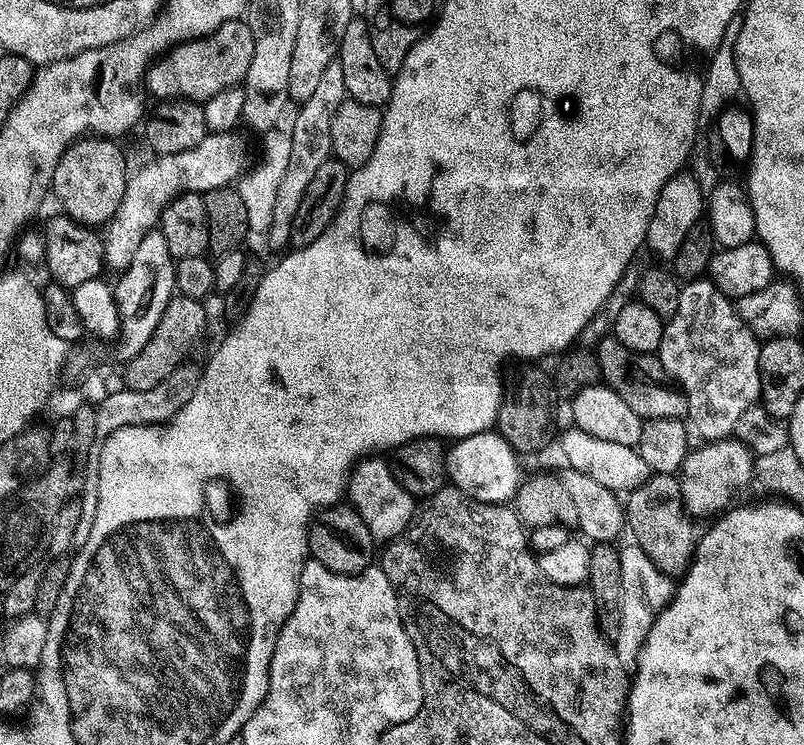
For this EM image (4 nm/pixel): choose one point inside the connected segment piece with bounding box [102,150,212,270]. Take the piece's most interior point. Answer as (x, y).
(165, 177)

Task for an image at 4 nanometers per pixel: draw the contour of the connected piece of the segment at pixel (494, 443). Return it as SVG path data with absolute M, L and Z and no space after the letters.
M499 431L461 436L453 444L456 445L449 447L446 452L451 487L483 504L508 504L515 501L516 492L522 483L522 460L518 454L516 457L517 449Z

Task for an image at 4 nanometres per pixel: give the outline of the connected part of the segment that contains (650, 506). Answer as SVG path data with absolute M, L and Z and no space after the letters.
M666 472L649 475L644 484L627 493L624 514L627 531L636 535L635 543L665 575L676 578L687 572L698 543L698 532L692 529L693 521L684 511L680 481L675 475Z

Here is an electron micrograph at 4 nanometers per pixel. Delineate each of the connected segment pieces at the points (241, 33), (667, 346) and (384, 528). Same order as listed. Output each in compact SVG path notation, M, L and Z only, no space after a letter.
M243 19L231 20L196 40L183 40L181 44L172 45L166 54L152 60L142 84L160 96L156 98L161 101L179 98L203 102L214 98L214 94L222 94L222 90L243 85L252 59L254 34L250 34L250 26Z
M711 279L692 280L680 290L678 310L667 317L662 334L658 359L660 364L677 380L679 391L688 399L688 411L691 416L690 428L704 442L722 440L731 437L736 431L738 418L745 410L760 399L760 379L758 378L758 354L761 341L742 322L735 303L722 290L718 290Z
M380 454L365 456L356 461L352 471L348 473L346 500L356 509L356 513L366 522L366 530L370 530L373 540L387 542L403 537L417 511L418 500L406 491L398 482L393 465L384 461Z

